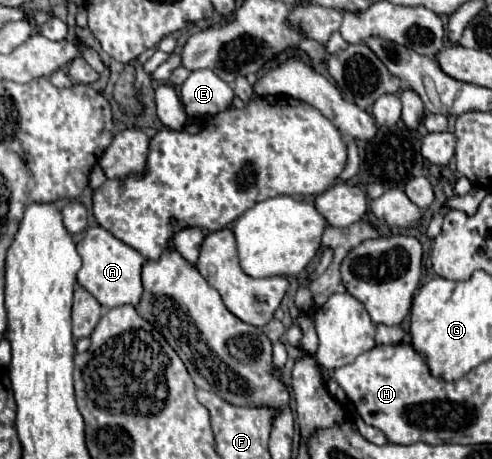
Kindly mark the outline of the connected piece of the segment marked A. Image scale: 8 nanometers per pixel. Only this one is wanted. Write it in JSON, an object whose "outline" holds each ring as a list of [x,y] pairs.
{"outline":[[[91,226],[85,232],[85,238],[77,242],[77,252],[83,258],[83,266],[77,274],[77,282],[89,290],[101,306],[105,308],[115,308],[123,304],[137,304],[143,292],[141,286],[141,266],[143,266],[143,256],[127,246],[125,242],[117,240],[109,230],[101,226]]]}

